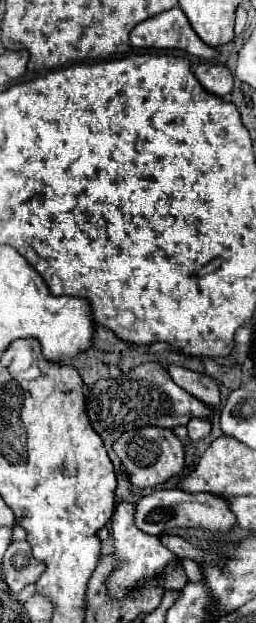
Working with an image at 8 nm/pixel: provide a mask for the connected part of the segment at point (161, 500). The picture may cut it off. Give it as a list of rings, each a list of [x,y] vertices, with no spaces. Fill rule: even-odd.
[[[177,487],[175,489],[161,489],[161,491],[155,491],[147,497],[143,497],[137,503],[135,523],[141,531],[153,533],[153,535],[159,535],[165,529],[173,529],[173,527],[199,527],[199,529],[207,529],[211,533],[227,535],[237,525],[235,513],[229,507],[231,505],[223,495],[213,495],[207,491],[187,493]]]

